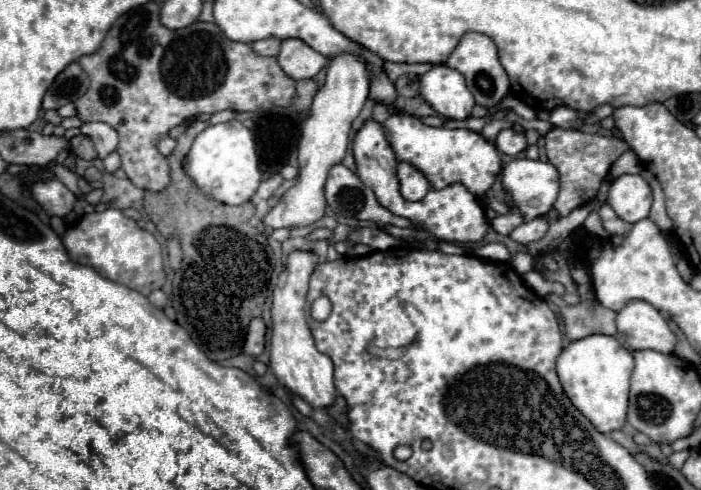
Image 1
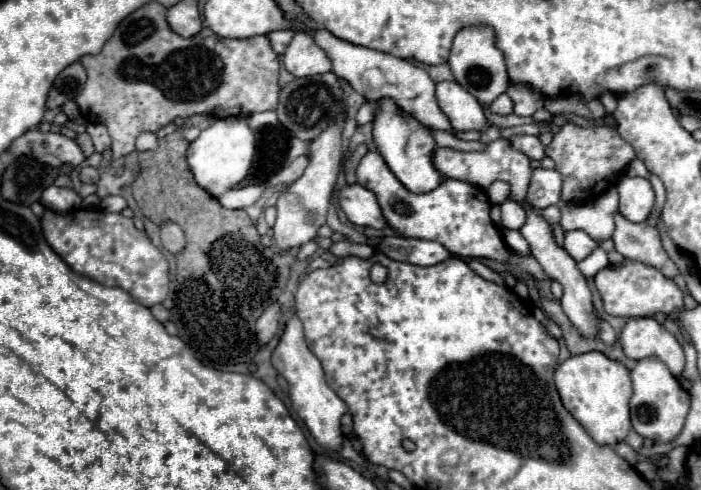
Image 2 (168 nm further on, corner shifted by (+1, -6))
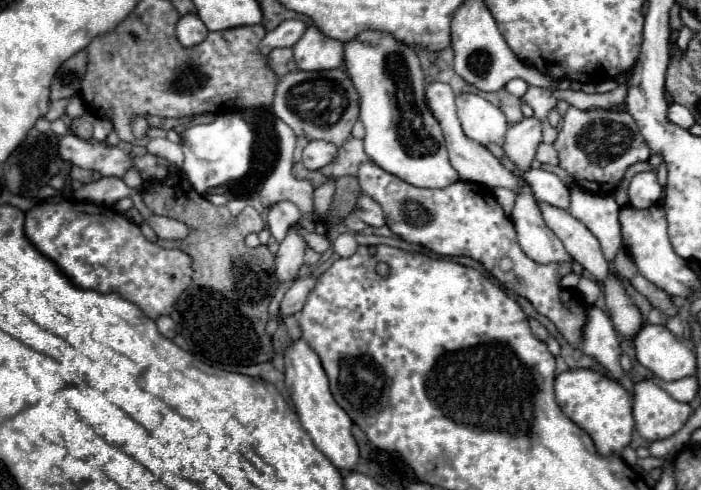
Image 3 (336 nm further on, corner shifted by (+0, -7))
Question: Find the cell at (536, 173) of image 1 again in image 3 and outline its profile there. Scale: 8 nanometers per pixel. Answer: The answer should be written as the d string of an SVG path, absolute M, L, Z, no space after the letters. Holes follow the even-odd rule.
M530 169L526 173L526 181L532 185L532 191L540 203L548 203L558 209L568 209L570 193L556 173L544 169Z

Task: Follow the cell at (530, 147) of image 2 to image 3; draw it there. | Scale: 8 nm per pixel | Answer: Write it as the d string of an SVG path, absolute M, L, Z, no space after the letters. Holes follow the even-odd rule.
M540 143L538 151L536 151L536 159L540 163L550 163L550 165L558 165L558 153L554 151L552 145L548 143Z

